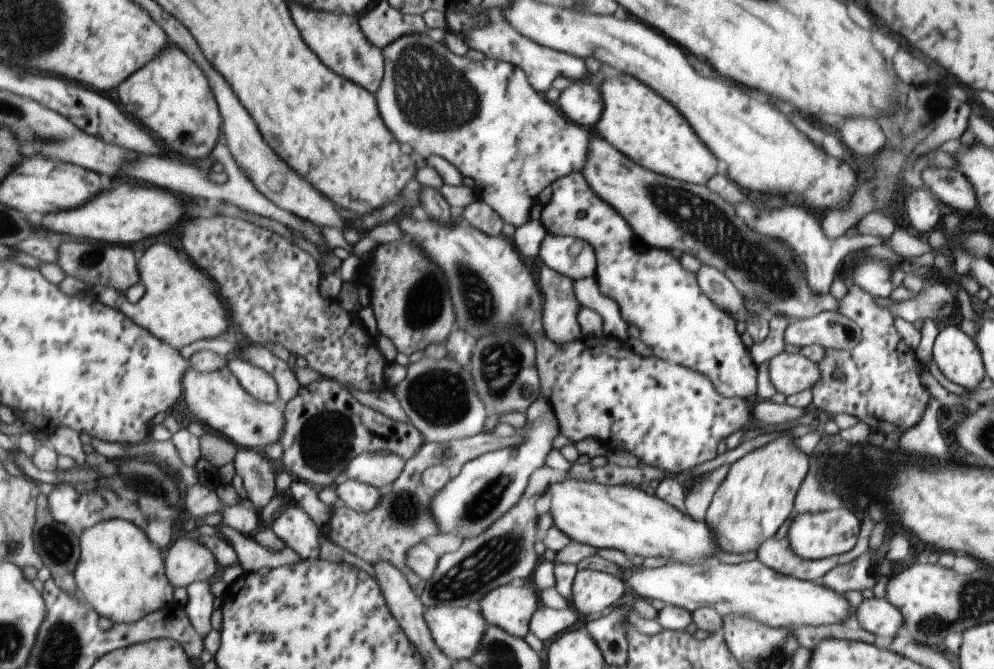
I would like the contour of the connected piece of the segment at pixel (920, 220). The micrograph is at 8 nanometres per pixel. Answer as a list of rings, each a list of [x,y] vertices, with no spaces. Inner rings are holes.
[[[924,186],[908,192],[908,198],[904,200],[904,212],[908,222],[918,232],[932,232],[942,218],[938,200],[930,194],[930,189],[924,190]]]

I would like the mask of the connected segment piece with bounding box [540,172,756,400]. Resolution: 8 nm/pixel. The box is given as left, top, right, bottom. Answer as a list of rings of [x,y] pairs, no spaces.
[[[573,172],[569,175],[558,179],[556,182],[551,184],[552,187],[552,196],[550,201],[543,205],[543,209],[541,212],[541,223],[544,228],[550,234],[556,234],[558,236],[566,235],[571,237],[576,237],[588,242],[588,244],[593,245],[594,252],[596,253],[597,258],[597,274],[594,276],[595,280],[598,284],[598,288],[600,292],[615,300],[618,303],[621,316],[624,318],[624,322],[627,325],[632,326],[635,329],[638,337],[652,349],[654,356],[661,357],[662,360],[670,361],[672,364],[682,365],[684,368],[689,368],[690,370],[694,369],[696,372],[702,373],[708,380],[713,381],[713,384],[716,386],[716,389],[722,396],[726,396],[726,398],[734,398],[740,397],[746,400],[750,400],[750,398],[754,398],[756,396],[756,368],[754,368],[754,364],[752,364],[752,357],[748,356],[748,350],[746,350],[746,346],[742,344],[742,340],[740,340],[740,334],[736,332],[736,322],[734,322],[734,318],[728,314],[728,312],[724,312],[722,308],[718,308],[702,290],[700,290],[700,286],[698,286],[697,278],[698,274],[696,272],[690,272],[689,269],[686,269],[685,266],[680,266],[680,262],[678,260],[674,260],[668,251],[666,250],[652,250],[648,256],[648,264],[646,264],[646,268],[650,268],[650,270],[644,270],[644,264],[640,262],[640,258],[634,258],[632,254],[630,254],[630,268],[626,270],[626,246],[632,246],[632,229],[633,227],[628,223],[628,221],[613,207],[613,205],[608,204],[606,201],[601,199],[601,196],[598,196],[591,188],[588,182],[586,182],[586,177],[580,172]]]

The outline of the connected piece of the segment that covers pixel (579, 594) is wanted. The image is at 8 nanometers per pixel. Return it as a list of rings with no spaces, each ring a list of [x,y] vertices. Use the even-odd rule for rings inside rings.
[[[584,569],[575,574],[570,604],[580,616],[588,618],[590,614],[602,614],[602,610],[622,598],[624,592],[624,581],[617,576]]]

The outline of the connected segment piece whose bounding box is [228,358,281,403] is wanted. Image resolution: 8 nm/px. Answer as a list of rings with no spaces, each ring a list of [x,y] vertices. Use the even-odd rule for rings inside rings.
[[[244,358],[233,359],[228,362],[228,366],[252,396],[265,403],[281,402],[278,380],[266,369]]]

